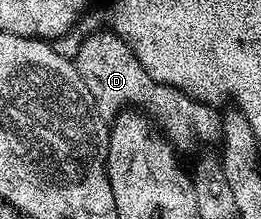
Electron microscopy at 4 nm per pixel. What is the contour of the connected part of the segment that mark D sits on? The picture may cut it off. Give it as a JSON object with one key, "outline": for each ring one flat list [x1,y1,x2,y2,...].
{"outline":[[105,30,97,36,86,37,80,44,80,53,74,56,74,63,82,82,86,82,86,90,94,97,94,106,100,116,115,118,125,110,143,112,177,150,212,144,215,140,217,143,221,139,224,130,221,113,213,105,198,102,174,86,154,82,130,46,126,46,115,32]]}

